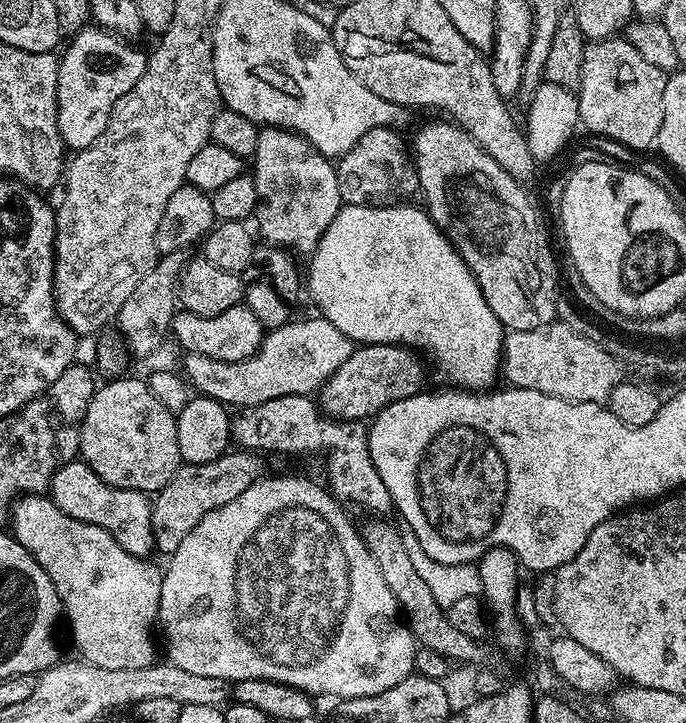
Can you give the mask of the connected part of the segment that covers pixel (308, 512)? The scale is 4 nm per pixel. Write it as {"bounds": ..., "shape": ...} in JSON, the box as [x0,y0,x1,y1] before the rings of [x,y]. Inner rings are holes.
{"bounds":[159,476,418,700],"shape":[[[276,476],[273,480],[263,478],[239,494],[232,502],[206,514],[200,522],[182,539],[181,544],[171,555],[163,569],[162,598],[160,599],[159,627],[164,627],[164,644],[168,647],[167,663],[187,670],[189,674],[202,674],[209,678],[235,680],[264,680],[268,684],[285,684],[306,692],[313,698],[336,696],[340,700],[362,698],[382,694],[390,686],[398,686],[407,676],[413,675],[415,656],[418,649],[416,640],[403,616],[398,614],[394,594],[382,579],[382,570],[374,562],[374,554],[360,537],[360,529],[347,516],[345,505],[341,504],[327,487],[315,484],[304,476]]]}

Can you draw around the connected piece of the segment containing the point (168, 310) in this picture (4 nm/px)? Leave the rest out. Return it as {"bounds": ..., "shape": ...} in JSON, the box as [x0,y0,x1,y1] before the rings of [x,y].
{"bounds":[118,250,189,356],"shape":[[[184,250],[161,255],[150,270],[150,274],[146,274],[146,278],[142,278],[138,286],[134,286],[134,294],[130,294],[126,302],[122,302],[118,325],[120,324],[120,332],[124,335],[123,343],[131,355],[132,352],[136,356],[150,355],[159,346],[160,339],[169,335],[172,317],[178,311],[180,271],[189,259],[189,253]]]}

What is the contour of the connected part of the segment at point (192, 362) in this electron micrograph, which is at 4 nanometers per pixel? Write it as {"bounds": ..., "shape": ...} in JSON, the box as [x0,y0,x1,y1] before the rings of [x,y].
{"bounds":[182,318,354,410],"shape":[[[296,318],[282,325],[281,328],[271,329],[260,344],[260,349],[250,358],[240,362],[222,362],[218,358],[206,358],[202,354],[189,352],[183,357],[185,360],[182,375],[199,395],[219,400],[225,406],[237,404],[235,407],[243,410],[253,408],[254,405],[262,402],[270,402],[274,398],[319,393],[320,387],[327,382],[330,374],[334,374],[334,370],[338,370],[338,366],[342,366],[342,362],[350,358],[353,347],[354,342],[350,337],[342,334],[342,330],[338,330],[338,326],[334,326],[329,320],[323,318],[299,320]]]}

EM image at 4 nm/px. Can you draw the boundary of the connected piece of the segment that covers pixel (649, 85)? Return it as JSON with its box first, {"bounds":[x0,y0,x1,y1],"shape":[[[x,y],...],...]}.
{"bounds":[578,38,668,150],"shape":[[[609,38],[607,40],[598,40],[589,43],[584,49],[584,61],[582,62],[582,78],[580,79],[580,87],[578,95],[580,98],[580,124],[588,127],[587,130],[594,136],[605,136],[611,140],[617,140],[620,144],[626,145],[627,148],[633,150],[651,149],[656,142],[656,135],[662,126],[662,94],[666,90],[666,82],[668,76],[658,66],[654,66],[654,62],[646,62],[646,58],[642,58],[642,54],[638,54],[638,50],[634,50],[634,46],[626,38]]]}

